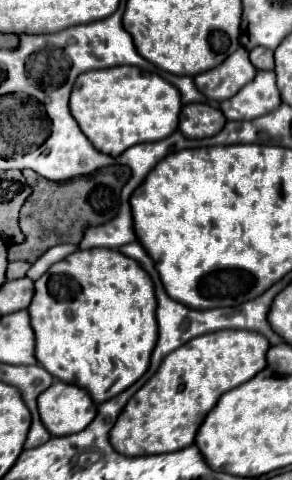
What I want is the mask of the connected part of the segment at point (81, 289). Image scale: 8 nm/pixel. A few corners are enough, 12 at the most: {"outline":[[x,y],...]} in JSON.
{"outline":[[118,250],[34,282],[34,356],[96,404],[148,370],[154,286]]}

